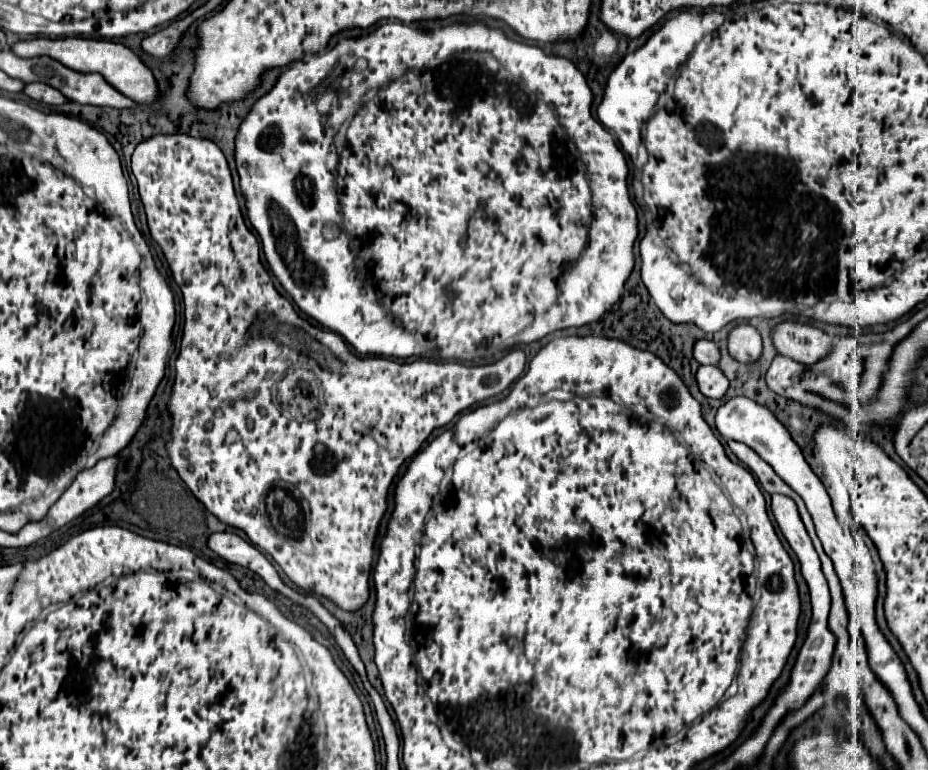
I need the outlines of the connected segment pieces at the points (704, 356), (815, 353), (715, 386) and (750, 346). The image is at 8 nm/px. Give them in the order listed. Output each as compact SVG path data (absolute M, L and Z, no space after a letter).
M701 338L695 346L693 346L693 356L699 364L717 364L719 362L719 348L713 340L705 340Z
M783 320L775 324L771 340L779 354L803 364L813 364L831 350L831 338L823 330L799 320Z
M699 366L695 378L697 378L699 390L707 398L721 398L729 388L725 374L721 374L721 370L717 366Z
M737 324L727 338L729 354L739 362L753 362L761 356L761 334L751 324Z

